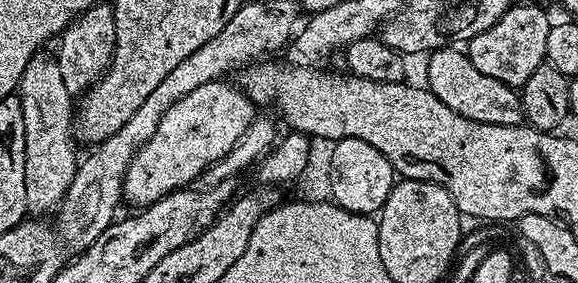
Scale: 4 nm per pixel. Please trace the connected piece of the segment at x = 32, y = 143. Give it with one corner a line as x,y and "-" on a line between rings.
43,54
30,59
17,88
25,132
25,201
28,212
35,217
50,216
58,208
77,166
73,147
75,101
62,80
58,60

